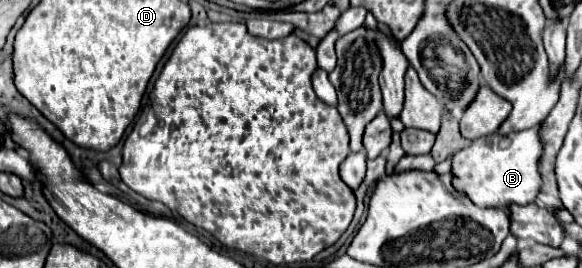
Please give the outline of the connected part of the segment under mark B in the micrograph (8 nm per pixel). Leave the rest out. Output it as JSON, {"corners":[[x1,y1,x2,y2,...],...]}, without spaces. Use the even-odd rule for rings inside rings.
{"corners":[[539,127,519,131,513,135,489,135,473,141,469,147,453,155,451,173,453,187,467,195,477,207,509,207,529,205,541,189,539,175,541,139]]}

